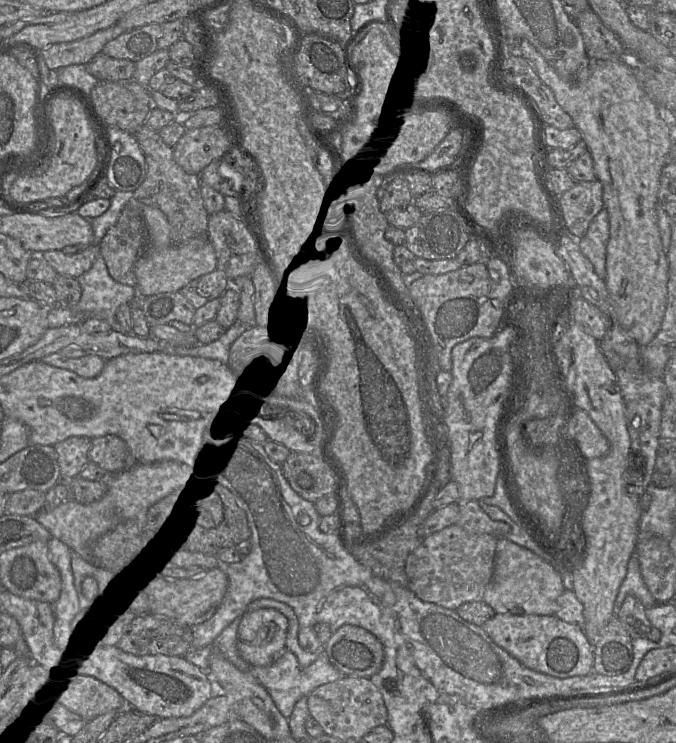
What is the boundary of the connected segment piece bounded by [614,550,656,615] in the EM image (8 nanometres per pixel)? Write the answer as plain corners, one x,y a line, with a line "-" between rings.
636,550
629,559
625,579
619,588
614,603
614,615
618,614
627,595
635,596
645,609
653,607
656,602
643,581

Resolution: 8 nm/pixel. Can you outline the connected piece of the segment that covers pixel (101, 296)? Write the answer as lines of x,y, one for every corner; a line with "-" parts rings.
101,254
91,269
77,277
77,280
82,295
73,309
84,315
84,319
102,319
111,325
112,330
123,332
116,313
122,304
130,303
135,298
137,288
116,282
108,273

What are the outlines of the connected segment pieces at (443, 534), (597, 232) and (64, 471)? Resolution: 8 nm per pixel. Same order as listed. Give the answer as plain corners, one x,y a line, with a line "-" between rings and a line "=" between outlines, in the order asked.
457,524
425,537
406,560
408,589
420,600
450,610
456,610
465,602
482,601
493,576
497,541
498,539
490,534
470,534
=
603,208
591,221
587,232
577,244
581,252
589,259
596,274
605,280
606,272
606,247
609,240
609,216
=
73,436
54,445
62,479
80,476
81,470
90,461
91,439

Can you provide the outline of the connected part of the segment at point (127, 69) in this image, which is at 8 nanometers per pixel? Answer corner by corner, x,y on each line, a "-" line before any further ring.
97,54
87,65
87,70
99,81
119,82
133,78
135,62

